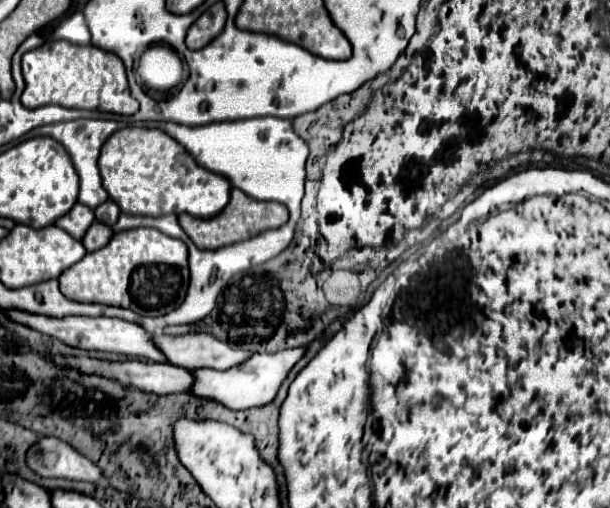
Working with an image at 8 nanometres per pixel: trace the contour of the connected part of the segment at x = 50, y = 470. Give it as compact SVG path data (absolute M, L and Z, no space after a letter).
M40 436L26 452L26 464L38 476L44 478L68 478L68 480L86 480L98 484L102 472L86 456L74 450L70 444L54 436Z

